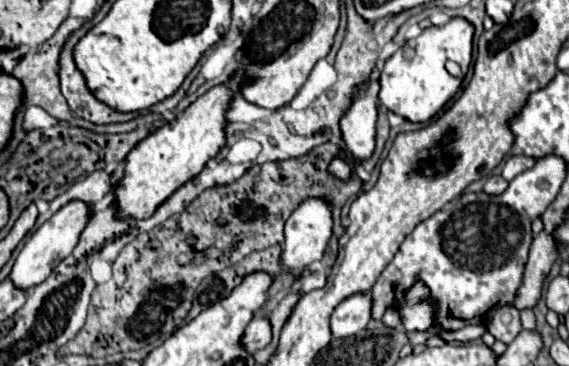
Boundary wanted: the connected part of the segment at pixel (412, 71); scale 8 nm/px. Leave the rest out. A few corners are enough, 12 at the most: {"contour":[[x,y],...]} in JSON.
{"contour":[[452,18],[382,68],[378,102],[428,122],[458,92],[474,26]]}

